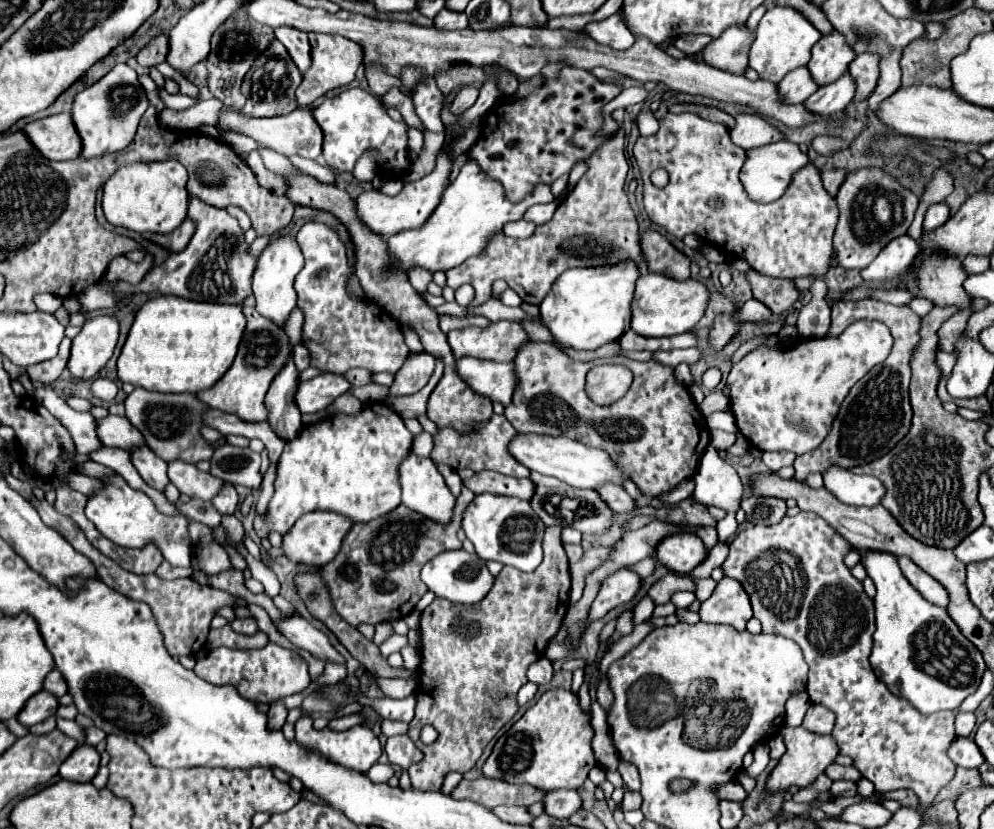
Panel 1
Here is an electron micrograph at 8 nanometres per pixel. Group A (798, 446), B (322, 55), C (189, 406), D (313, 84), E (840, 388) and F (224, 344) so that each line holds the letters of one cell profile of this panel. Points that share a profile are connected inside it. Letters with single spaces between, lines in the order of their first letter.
A E
B D
C
F

